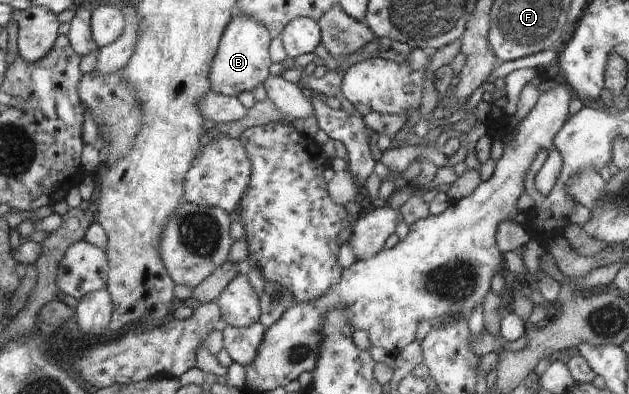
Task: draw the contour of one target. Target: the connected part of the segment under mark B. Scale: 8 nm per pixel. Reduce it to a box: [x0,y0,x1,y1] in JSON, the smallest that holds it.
[209,16,273,97]

